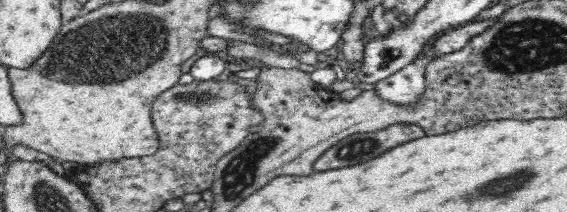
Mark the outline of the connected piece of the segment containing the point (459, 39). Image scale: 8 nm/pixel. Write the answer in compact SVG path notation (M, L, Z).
M490 18L489 20L474 24L464 24L458 28L447 30L445 33L439 35L433 45L431 45L431 49L435 56L443 56L457 52L469 42L471 37L483 33L483 29L489 27L489 25L493 25L493 23L495 23L495 18Z

